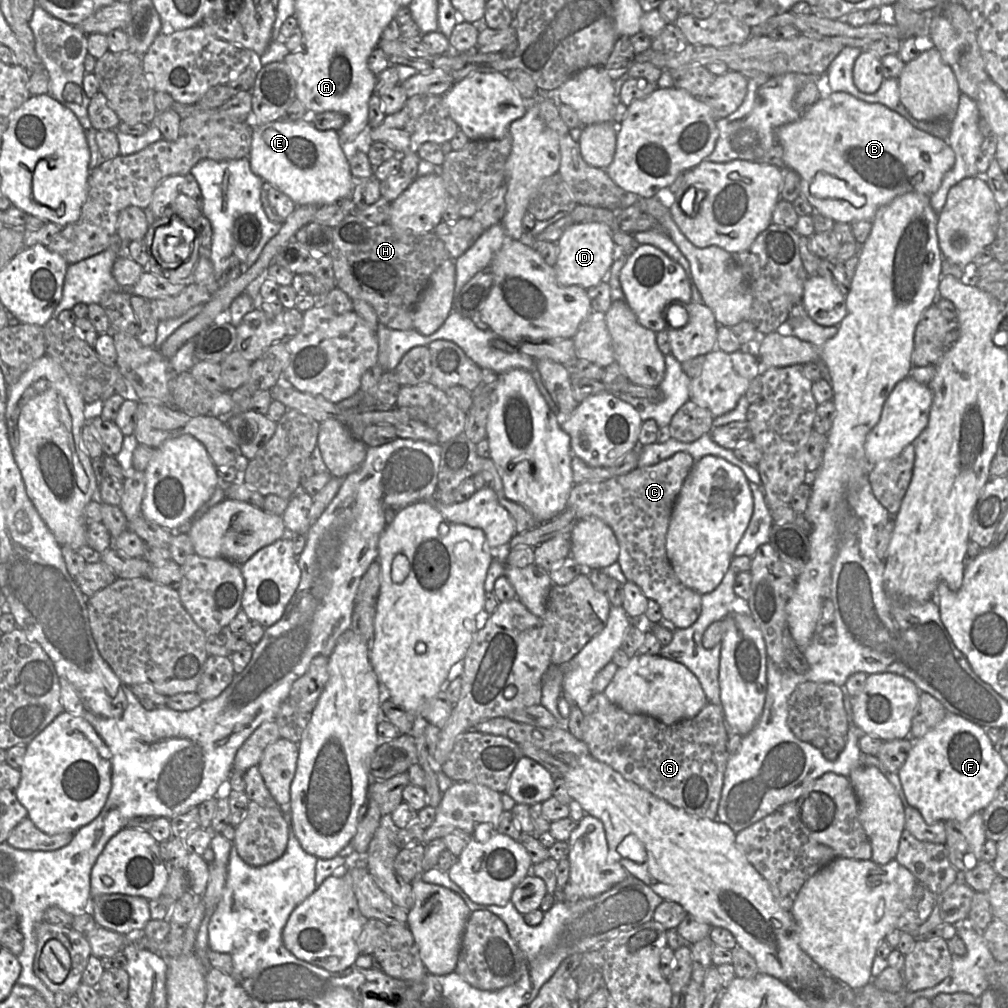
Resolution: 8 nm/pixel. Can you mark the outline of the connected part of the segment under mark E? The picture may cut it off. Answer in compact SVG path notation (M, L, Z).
M311 115L293 122L277 120L254 126L248 159L255 175L289 196L297 206L323 206L351 197L354 178L338 132L316 129Z

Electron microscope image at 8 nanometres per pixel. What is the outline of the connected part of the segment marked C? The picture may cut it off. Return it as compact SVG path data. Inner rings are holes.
M677 452L655 465L637 467L626 474L602 482L574 485L566 504L566 509L575 512L577 520L594 516L613 530L620 548L617 563L627 581L636 584L648 599L657 602L663 618L674 624L677 629L688 628L694 624L702 609L702 595L681 583L666 553L666 535L673 506L694 464L695 460L689 453Z

